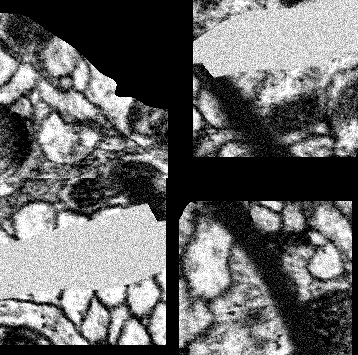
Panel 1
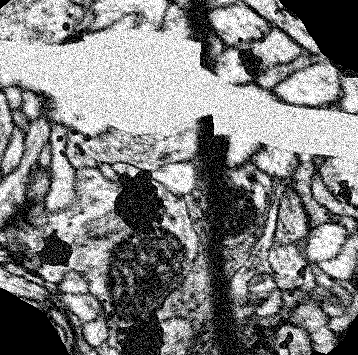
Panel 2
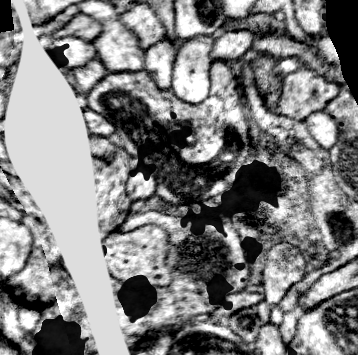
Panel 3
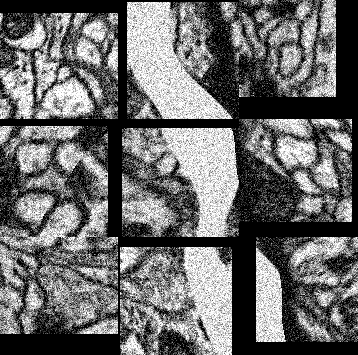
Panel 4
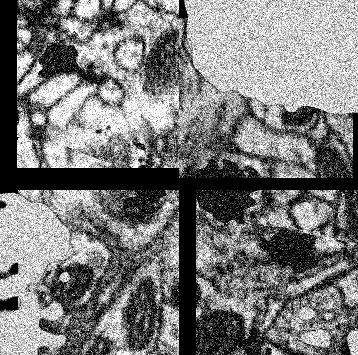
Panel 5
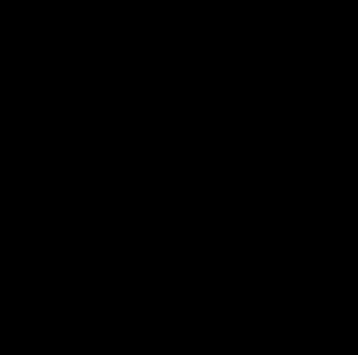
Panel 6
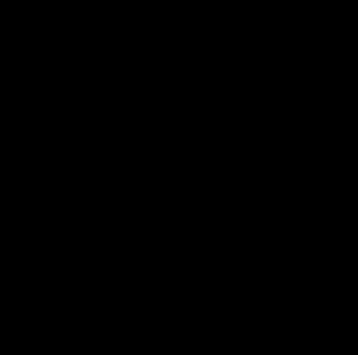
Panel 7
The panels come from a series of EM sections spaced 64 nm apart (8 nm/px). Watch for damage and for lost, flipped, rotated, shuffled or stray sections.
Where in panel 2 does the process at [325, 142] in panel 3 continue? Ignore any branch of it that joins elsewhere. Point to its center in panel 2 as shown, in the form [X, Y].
[273, 303]

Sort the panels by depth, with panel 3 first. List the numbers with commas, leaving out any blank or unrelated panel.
3, 2, 1, 4, 5

